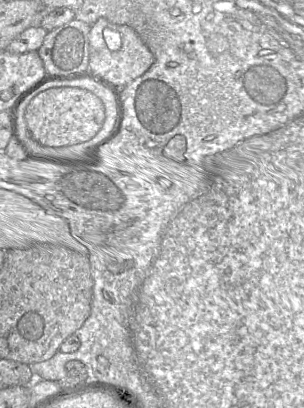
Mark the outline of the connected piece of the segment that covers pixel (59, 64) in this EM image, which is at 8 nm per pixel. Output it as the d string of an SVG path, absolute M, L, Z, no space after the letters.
M73 19L47 33L37 50L46 74L90 71L90 32L94 23Z

